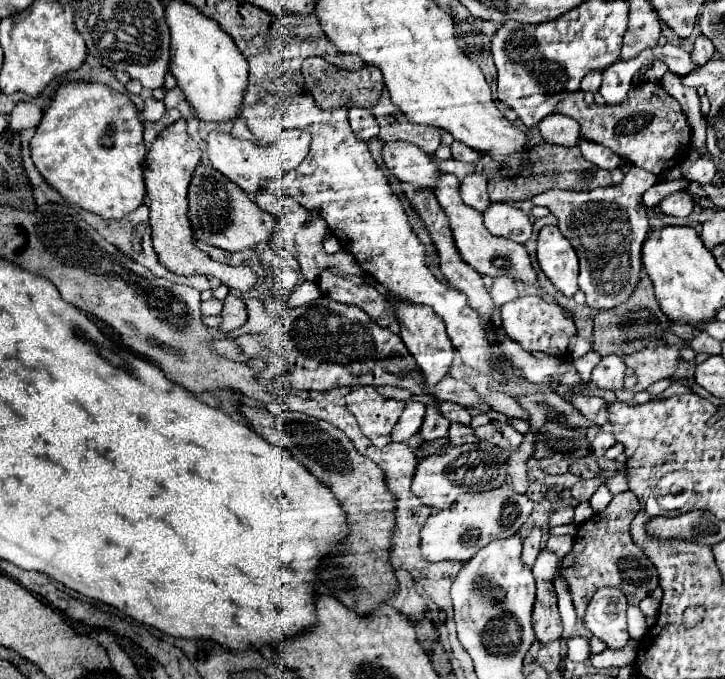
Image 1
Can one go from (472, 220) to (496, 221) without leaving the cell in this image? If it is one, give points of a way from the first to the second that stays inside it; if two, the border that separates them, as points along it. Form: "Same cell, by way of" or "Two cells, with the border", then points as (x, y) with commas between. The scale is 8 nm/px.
Two cells, with the border (482, 213), (484, 226), (492, 234), (504, 238), (509, 238), (510, 240), (517, 242), (518, 244), (524, 245)

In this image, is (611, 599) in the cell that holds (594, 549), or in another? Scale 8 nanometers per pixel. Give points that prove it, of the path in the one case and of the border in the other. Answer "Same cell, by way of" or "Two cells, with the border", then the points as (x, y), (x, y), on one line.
Two cells, with the border (582, 622), (588, 609), (588, 604), (590, 604), (598, 590), (609, 587), (617, 588), (625, 594), (629, 605)

